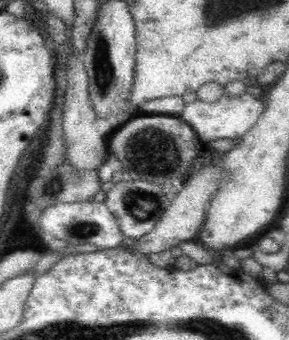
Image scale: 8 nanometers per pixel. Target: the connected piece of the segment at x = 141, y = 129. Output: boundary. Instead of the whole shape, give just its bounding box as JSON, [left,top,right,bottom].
[108,114,200,186]

